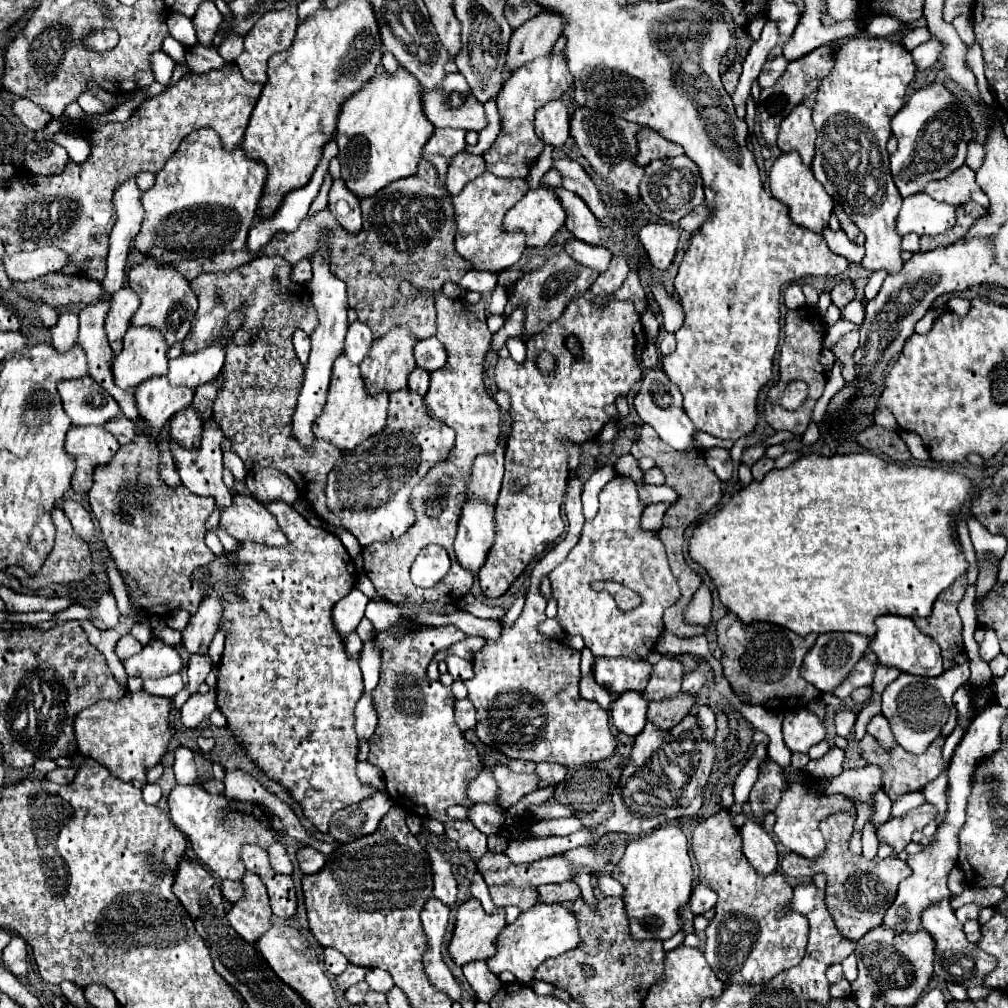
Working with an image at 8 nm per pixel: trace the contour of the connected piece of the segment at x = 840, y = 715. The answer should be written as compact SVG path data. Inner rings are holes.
M838 711L836 713L836 733L840 737L848 737L854 729L854 721L856 721L856 715L852 711Z

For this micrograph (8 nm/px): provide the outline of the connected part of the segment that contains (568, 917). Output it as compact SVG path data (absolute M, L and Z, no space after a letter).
M538 903L536 907L520 913L520 917L506 925L500 939L498 939L498 953L488 961L492 973L500 971L512 971L516 979L524 985L534 983L534 971L540 963L544 963L550 957L562 955L574 947L580 945L580 933L578 933L578 917L574 911L564 907L562 903Z

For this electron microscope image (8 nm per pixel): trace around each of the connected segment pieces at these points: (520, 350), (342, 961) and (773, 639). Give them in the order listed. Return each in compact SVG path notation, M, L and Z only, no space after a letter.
M520 337L508 339L506 347L508 347L508 351L510 351L510 357L512 357L516 363L522 363L522 361L526 359L526 345L524 345L524 341L522 341Z
M324 949L324 965L330 973L342 973L348 967L348 959L336 949Z
M726 613L716 623L716 635L718 645L724 651L724 675L730 681L732 689L744 697L748 705L760 705L772 711L794 711L806 707L822 695L800 675L802 659L814 647L818 637L816 633L800 637L794 631L774 623L754 621L746 625L734 613Z

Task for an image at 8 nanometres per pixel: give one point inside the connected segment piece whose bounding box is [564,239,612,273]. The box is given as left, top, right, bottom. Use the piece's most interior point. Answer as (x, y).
(598, 258)

